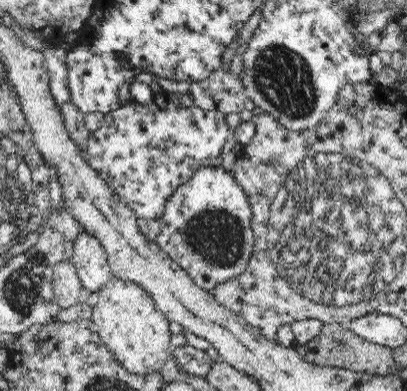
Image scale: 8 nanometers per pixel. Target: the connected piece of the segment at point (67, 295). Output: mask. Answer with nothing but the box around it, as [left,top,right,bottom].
[53,260,81,309]

